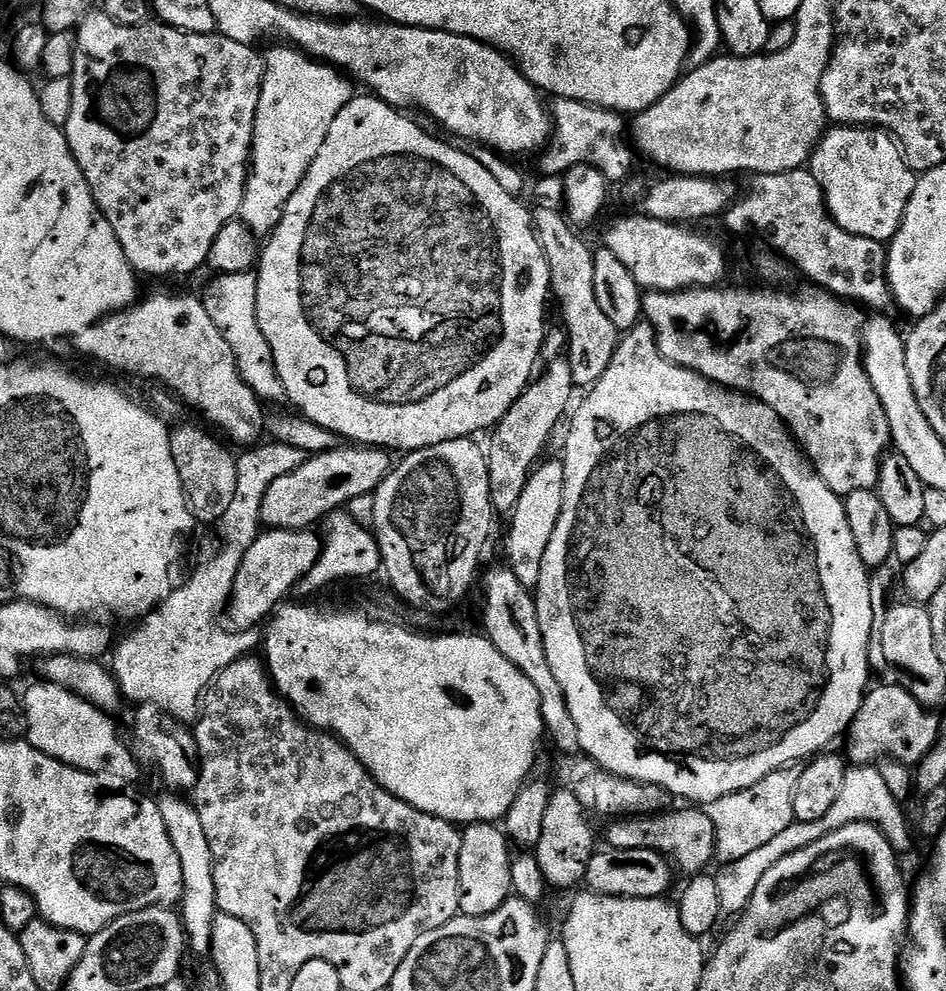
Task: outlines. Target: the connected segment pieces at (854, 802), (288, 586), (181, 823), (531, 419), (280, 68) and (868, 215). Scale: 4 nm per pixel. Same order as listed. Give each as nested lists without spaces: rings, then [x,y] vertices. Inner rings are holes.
[[[852,766],[848,769],[846,783],[842,786],[842,794],[838,794],[838,802],[826,810],[822,818],[814,822],[802,822],[795,819],[782,834],[778,834],[766,846],[751,851],[744,858],[738,858],[732,863],[725,863],[715,873],[716,885],[718,886],[718,896],[720,898],[720,911],[725,917],[739,917],[744,908],[754,898],[754,890],[758,890],[758,882],[766,878],[770,871],[770,866],[778,866],[782,858],[826,838],[834,830],[838,830],[847,824],[875,824],[889,840],[897,853],[905,854],[912,848],[912,832],[908,829],[908,820],[904,817],[901,801],[896,800],[894,794],[890,792],[890,787],[886,786],[886,781],[882,778],[879,767],[876,766]]]
[[[285,528],[261,531],[254,546],[250,546],[246,554],[240,583],[233,592],[232,603],[226,610],[227,623],[229,620],[233,629],[259,629],[259,624],[263,625],[297,591],[297,585],[310,574],[310,570],[320,558],[322,540],[321,537],[316,537],[316,534],[312,530],[295,532]]]
[[[170,794],[174,796],[159,797],[158,803],[162,822],[166,822],[166,830],[170,834],[170,842],[174,842],[174,850],[178,854],[178,860],[182,862],[182,872],[184,874],[184,894],[182,897],[182,919],[184,921],[184,934],[188,937],[191,951],[196,951],[198,955],[207,957],[212,951],[212,935],[214,934],[214,922],[218,915],[216,907],[216,887],[214,886],[214,862],[212,861],[212,851],[210,842],[206,838],[206,829],[202,826],[200,809],[196,807],[191,799],[183,800],[183,795]]]
[[[556,358],[544,372],[544,377],[533,379],[525,392],[510,406],[510,410],[491,433],[492,445],[487,445],[488,465],[492,471],[492,507],[497,513],[511,514],[526,490],[526,482],[541,463],[540,455],[552,440],[552,431],[560,424],[568,403],[572,400],[574,385],[571,366],[564,358]]]
[[[291,46],[269,48],[272,49],[263,53],[264,85],[254,122],[248,185],[239,215],[247,228],[258,226],[254,229],[258,230],[258,238],[271,237],[275,232],[294,190],[298,190],[318,150],[322,150],[330,122],[334,122],[334,118],[338,118],[340,111],[354,98],[354,91],[348,85],[349,77],[335,67],[317,62]]]
[[[871,126],[829,127],[812,154],[810,171],[818,178],[832,215],[846,231],[881,242],[896,237],[918,176],[887,131]]]

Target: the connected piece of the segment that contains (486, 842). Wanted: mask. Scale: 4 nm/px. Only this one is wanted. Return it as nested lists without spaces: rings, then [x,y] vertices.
[[[492,822],[470,824],[463,829],[460,837],[460,912],[466,916],[485,916],[498,910],[513,895],[512,861],[513,853],[508,853],[510,841],[503,829]]]

